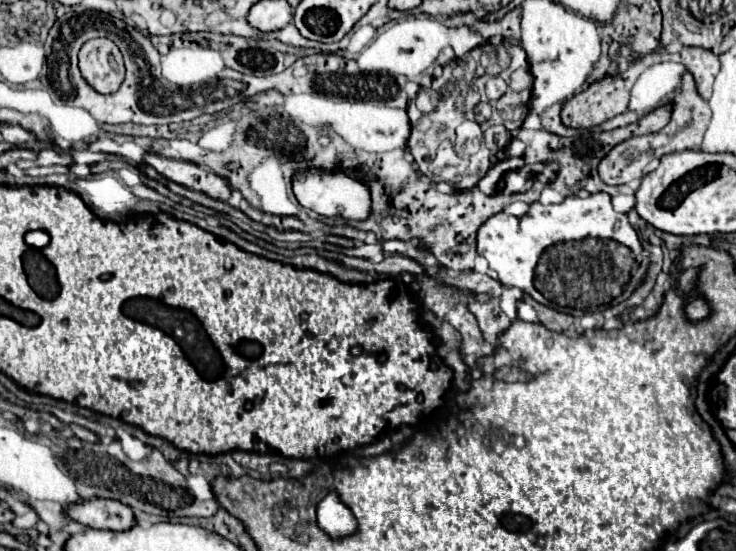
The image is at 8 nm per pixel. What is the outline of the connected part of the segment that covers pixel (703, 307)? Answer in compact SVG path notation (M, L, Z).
M694 298L686 304L685 313L690 322L700 322L710 316L710 304L706 298Z

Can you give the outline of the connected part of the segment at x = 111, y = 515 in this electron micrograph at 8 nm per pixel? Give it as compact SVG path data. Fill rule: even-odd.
M86 500L80 506L70 506L68 516L84 526L100 530L130 530L136 524L134 512L130 506L118 500Z

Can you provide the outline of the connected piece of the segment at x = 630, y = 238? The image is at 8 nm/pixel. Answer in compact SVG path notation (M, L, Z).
M596 192L596 194L590 194L588 198L568 196L568 198L564 198L564 202L548 204L548 206L534 202L524 216L510 216L510 214L500 212L480 226L478 254L482 254L488 260L490 268L498 274L498 280L504 286L516 286L542 302L540 292L534 288L534 268L538 264L540 254L544 252L544 248L548 248L556 242L582 240L586 236L612 238L612 240L618 240L620 244L632 248L638 262L640 264L644 262L644 268L640 268L640 272L636 270L636 284L640 284L644 280L646 274L642 274L642 270L648 268L648 252L642 248L634 226L628 222L628 214L616 212L612 208L610 196L606 192Z

